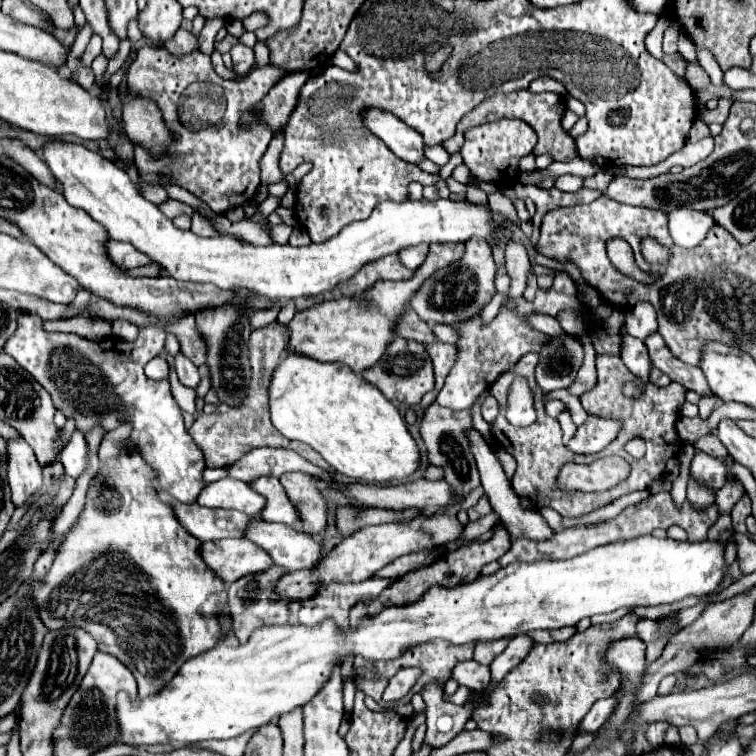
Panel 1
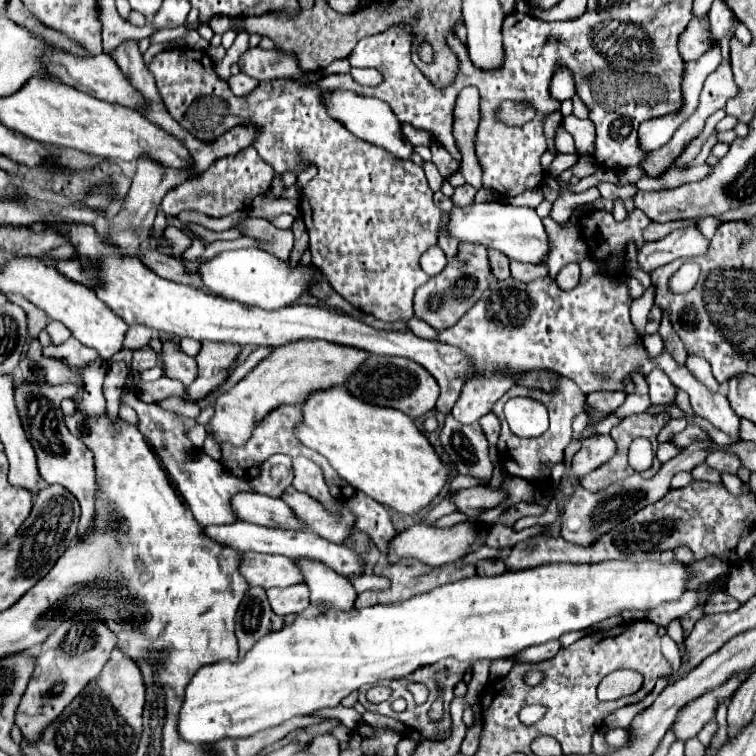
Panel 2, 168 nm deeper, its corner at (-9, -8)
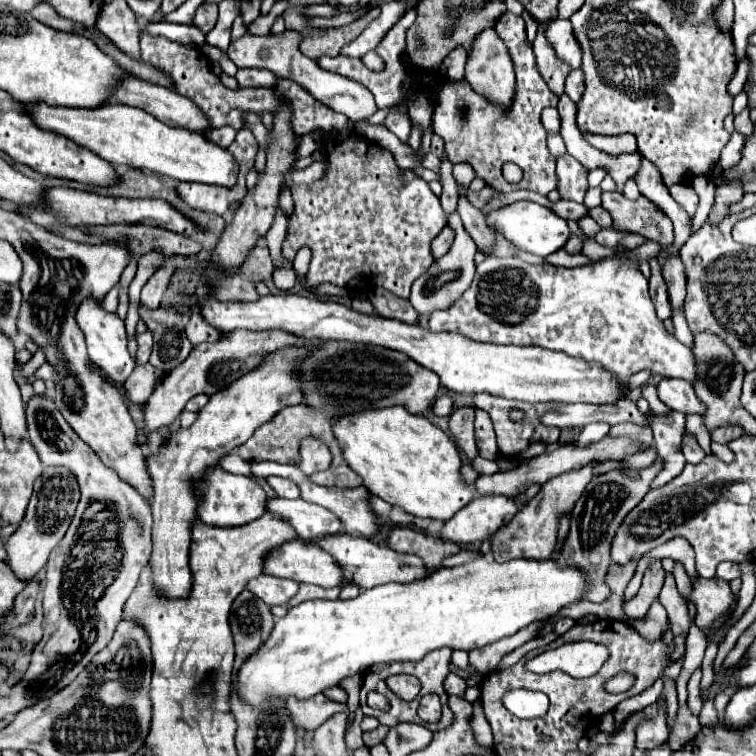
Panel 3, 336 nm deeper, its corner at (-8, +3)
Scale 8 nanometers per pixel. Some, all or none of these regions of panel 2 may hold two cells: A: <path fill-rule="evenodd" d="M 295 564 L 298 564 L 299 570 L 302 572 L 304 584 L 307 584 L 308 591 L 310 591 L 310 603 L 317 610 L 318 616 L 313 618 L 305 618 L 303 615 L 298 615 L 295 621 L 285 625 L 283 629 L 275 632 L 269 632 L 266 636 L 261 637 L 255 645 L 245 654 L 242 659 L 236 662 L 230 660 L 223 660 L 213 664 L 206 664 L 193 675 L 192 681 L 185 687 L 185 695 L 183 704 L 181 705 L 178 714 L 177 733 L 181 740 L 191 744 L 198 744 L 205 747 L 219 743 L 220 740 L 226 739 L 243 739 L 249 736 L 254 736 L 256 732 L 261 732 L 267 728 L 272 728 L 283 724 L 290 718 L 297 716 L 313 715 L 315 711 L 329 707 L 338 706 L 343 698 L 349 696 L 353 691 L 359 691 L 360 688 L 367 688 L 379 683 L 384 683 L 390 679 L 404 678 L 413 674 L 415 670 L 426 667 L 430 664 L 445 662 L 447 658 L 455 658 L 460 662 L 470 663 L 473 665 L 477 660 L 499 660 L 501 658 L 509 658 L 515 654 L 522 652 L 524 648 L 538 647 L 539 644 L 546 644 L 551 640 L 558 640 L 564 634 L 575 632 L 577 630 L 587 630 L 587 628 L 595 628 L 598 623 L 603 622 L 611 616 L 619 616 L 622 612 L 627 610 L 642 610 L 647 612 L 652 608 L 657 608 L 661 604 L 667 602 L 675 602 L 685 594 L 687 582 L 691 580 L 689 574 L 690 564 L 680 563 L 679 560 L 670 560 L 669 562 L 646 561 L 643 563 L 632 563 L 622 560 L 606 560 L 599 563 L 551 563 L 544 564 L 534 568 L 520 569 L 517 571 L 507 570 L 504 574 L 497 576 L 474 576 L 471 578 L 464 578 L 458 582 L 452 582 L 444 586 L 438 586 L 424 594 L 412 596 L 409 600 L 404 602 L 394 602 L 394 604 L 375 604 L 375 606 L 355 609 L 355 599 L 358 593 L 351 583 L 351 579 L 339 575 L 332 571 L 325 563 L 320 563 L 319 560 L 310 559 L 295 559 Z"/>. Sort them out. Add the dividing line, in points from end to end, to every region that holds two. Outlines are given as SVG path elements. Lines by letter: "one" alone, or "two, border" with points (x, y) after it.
A: two, border (353, 607), (346, 611), (329, 609), (320, 613)

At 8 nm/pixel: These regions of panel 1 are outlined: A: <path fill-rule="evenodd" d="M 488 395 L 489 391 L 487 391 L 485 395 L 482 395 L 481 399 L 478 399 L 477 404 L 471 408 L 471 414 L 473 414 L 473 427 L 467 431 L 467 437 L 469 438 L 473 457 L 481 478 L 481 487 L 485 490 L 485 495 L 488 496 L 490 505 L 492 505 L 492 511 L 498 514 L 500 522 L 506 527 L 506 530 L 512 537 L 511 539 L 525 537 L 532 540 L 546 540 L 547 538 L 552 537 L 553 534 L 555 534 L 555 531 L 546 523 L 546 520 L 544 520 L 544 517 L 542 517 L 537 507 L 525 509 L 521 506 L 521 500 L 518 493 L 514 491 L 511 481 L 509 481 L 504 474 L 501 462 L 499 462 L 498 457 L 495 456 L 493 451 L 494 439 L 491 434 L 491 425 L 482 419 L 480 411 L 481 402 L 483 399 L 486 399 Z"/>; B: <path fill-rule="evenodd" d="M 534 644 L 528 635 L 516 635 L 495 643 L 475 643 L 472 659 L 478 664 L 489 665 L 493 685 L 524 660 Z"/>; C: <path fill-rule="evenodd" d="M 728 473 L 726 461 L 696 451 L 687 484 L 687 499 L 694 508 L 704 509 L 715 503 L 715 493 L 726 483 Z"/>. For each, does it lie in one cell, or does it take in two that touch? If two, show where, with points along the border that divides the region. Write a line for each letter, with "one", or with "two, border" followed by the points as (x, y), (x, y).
A: two, border (472, 428), (483, 438), (493, 446)
B: two, border (511, 639), (500, 652), (488, 664)
C: two, border (689, 479), (700, 480), (710, 487), (714, 493)

